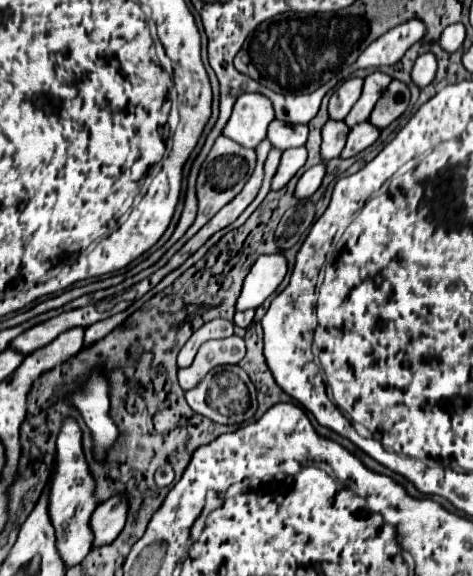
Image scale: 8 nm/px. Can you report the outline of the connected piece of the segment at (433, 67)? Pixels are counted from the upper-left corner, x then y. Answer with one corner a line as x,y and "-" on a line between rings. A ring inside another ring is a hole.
425,52
425,54
421,54
421,56
417,58
411,76
413,76
413,82
415,82
419,88
423,88
423,86
427,86
427,84
433,82
435,72
437,72
437,58
435,58
433,52

